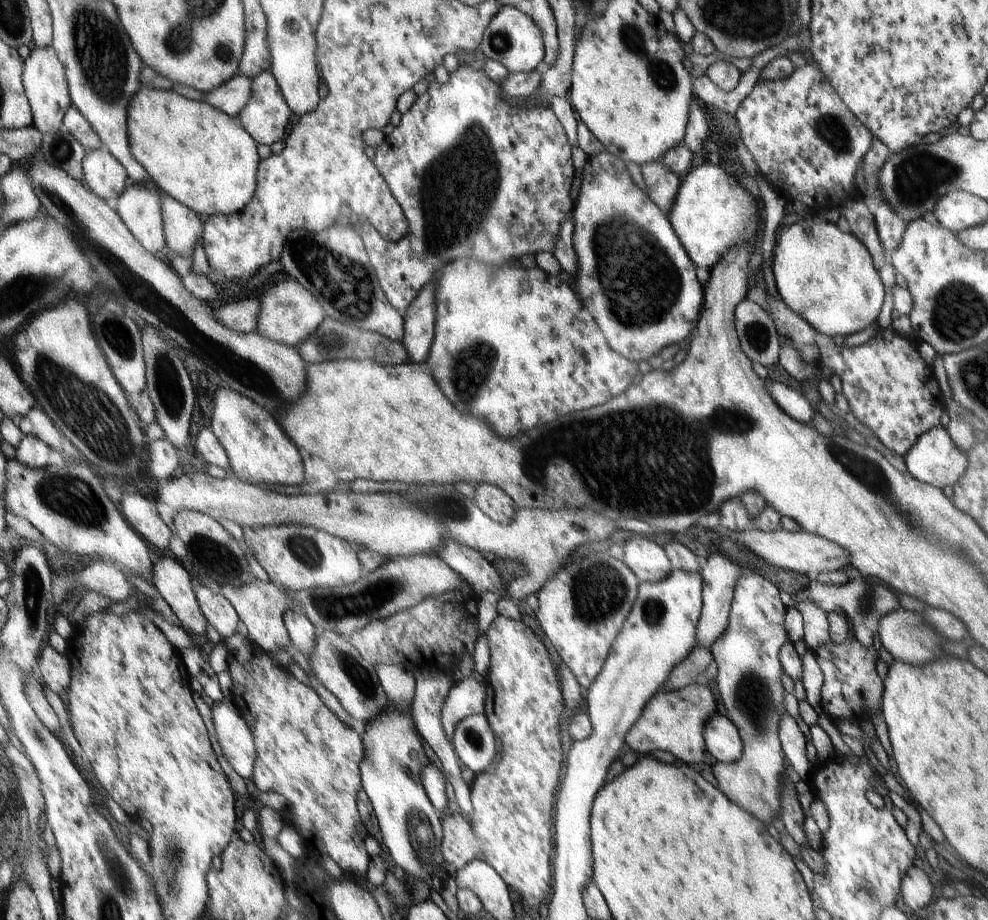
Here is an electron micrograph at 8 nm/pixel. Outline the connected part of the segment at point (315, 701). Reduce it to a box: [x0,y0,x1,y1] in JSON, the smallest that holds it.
[221,631,371,879]

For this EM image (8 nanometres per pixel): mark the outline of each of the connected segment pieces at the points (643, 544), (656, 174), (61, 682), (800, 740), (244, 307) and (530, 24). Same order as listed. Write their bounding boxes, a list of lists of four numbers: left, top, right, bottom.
[[622,534,673,583],[640,159,682,215],[37,644,71,695],[778,711,814,783],[214,296,260,333],[477,5,544,73]]

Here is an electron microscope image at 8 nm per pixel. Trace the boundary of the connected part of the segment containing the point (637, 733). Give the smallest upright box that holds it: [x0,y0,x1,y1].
[624,677,718,764]

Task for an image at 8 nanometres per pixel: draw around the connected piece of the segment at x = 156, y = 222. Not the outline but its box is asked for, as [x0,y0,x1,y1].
[113,181,167,256]

